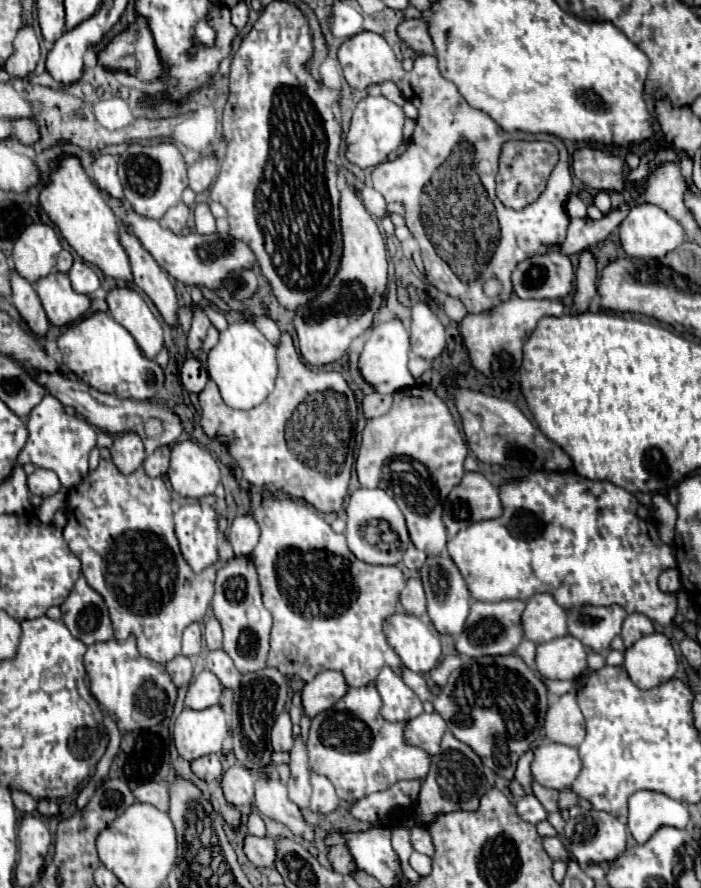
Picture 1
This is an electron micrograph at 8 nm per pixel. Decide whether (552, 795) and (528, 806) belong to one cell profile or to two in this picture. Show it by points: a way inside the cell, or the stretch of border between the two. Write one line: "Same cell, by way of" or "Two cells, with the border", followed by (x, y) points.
Two cells, with the border (533, 795), (536, 796), (536, 798), (542, 803), (542, 806), (544, 806), (544, 808), (549, 813)

